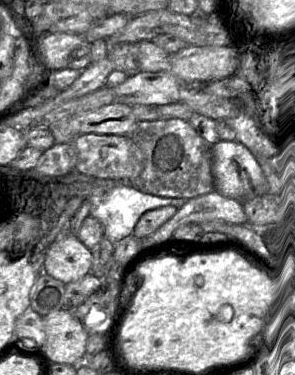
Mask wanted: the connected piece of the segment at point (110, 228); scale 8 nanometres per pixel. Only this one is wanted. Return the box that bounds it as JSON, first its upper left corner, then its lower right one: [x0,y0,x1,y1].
[87,183,187,244]

